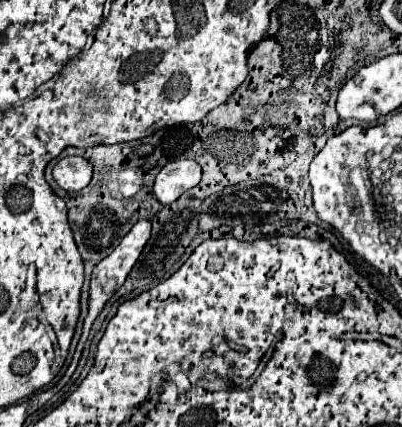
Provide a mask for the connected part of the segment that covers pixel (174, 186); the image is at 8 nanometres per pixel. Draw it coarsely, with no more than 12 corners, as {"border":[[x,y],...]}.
{"border":[[170,161],[156,175],[152,193],[174,203],[200,183],[196,161]]}

